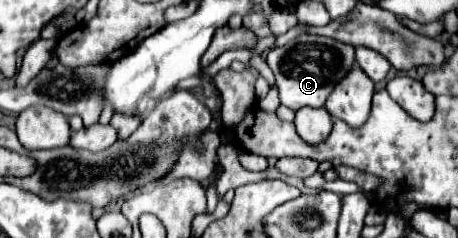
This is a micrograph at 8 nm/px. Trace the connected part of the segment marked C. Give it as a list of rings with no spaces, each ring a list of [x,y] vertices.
[[[301,34],[295,40],[287,42],[283,48],[273,48],[267,54],[267,64],[275,74],[277,80],[277,90],[281,88],[281,104],[299,110],[303,106],[313,106],[321,108],[325,106],[325,100],[349,74],[349,70],[355,64],[355,48],[349,44],[343,44],[333,38],[325,36],[313,36],[313,34]]]

